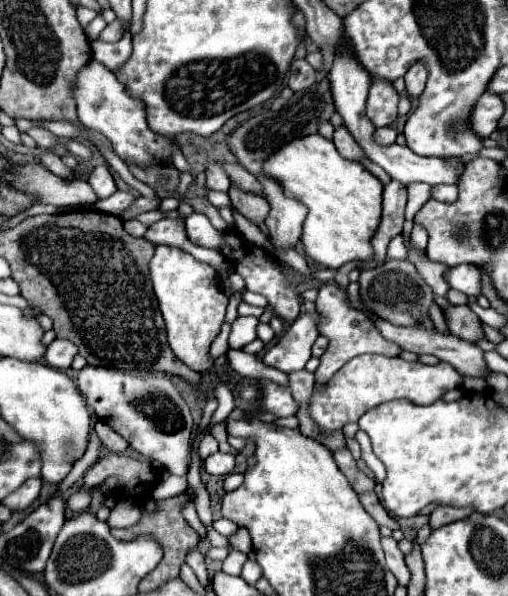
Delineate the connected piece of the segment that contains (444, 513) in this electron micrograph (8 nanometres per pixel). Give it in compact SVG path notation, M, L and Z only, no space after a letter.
M438 506L434 508L434 512L428 516L428 524L432 530L440 528L440 526L446 526L446 524L452 524L452 522L458 522L462 518L468 518L472 514L472 508L454 508L454 506Z

